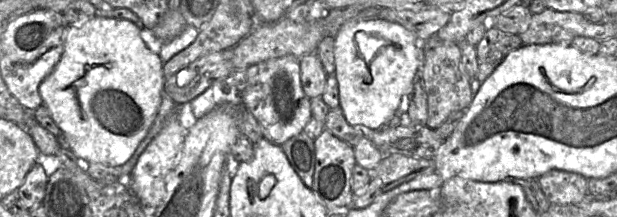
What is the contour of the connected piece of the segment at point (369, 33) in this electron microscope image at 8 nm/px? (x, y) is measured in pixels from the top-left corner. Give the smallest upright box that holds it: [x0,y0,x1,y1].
[334,19,421,130]

